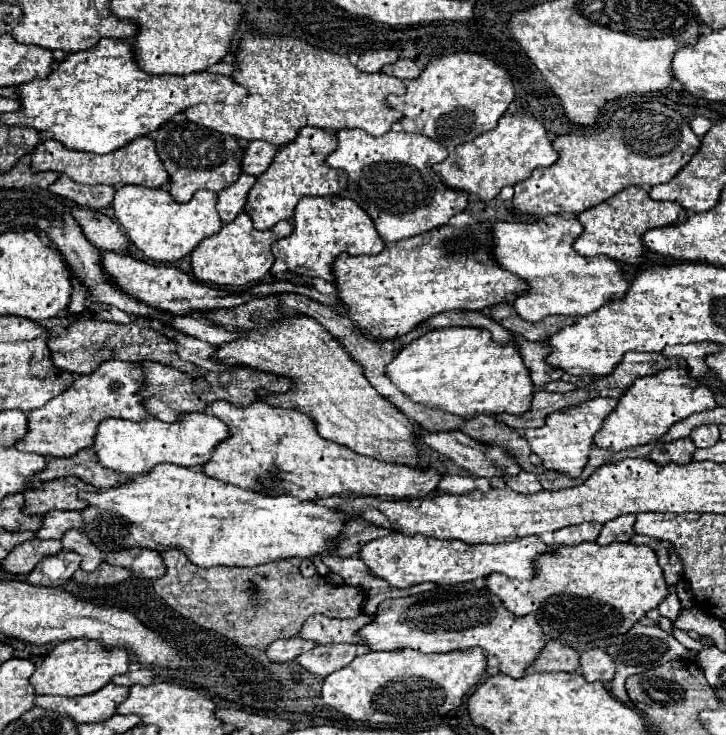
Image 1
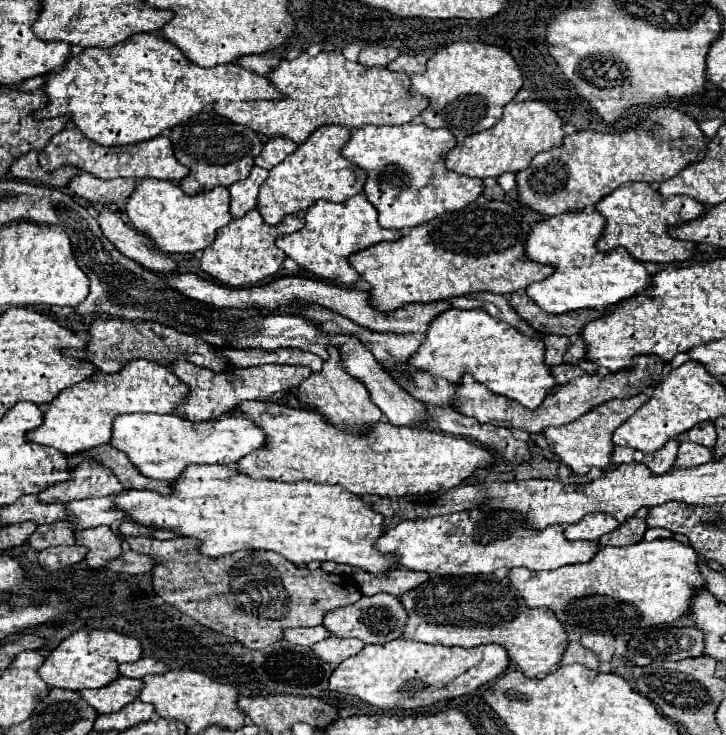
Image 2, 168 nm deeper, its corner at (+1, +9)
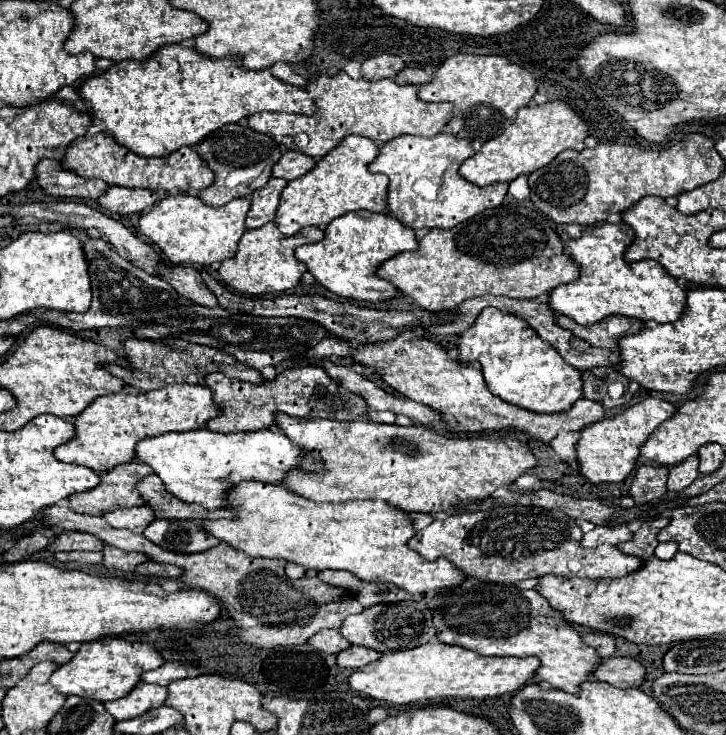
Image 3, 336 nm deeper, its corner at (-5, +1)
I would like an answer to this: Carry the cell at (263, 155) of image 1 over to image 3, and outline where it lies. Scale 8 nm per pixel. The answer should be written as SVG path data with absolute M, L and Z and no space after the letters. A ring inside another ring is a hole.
M285 152L281 156L281 160L273 166L273 176L295 180L295 178L307 174L313 168L315 168L315 158L313 156L307 156L303 152Z

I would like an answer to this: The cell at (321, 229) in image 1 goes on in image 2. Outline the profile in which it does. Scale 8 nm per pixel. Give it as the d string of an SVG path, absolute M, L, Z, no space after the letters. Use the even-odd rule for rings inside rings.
M357 194L341 204L315 202L313 206L309 206L309 212L305 212L305 226L293 234L277 238L275 246L283 250L289 258L293 258L301 268L313 272L317 278L329 280L337 286L345 286L359 280L359 274L347 262L347 258L353 252L359 252L383 240L397 240L397 238L399 232L381 228L373 204L367 202L363 194Z

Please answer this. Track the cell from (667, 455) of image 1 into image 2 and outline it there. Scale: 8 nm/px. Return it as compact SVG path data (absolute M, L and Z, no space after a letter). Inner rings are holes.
M667 442L661 450L653 452L653 454L645 454L645 452L635 452L635 460L649 466L653 470L653 474L663 474L667 470L671 470L673 460L677 458L677 442Z

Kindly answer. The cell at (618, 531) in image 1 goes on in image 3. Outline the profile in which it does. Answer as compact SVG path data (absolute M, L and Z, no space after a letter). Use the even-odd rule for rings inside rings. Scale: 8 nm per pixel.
M657 518L657 520L649 520L649 522L643 522L641 528L633 534L633 538L629 542L623 542L619 544L617 548L625 554L633 554L633 556L639 556L643 560L647 558L653 558L653 550L657 548L657 534L659 530L663 530L665 526L669 524L669 518Z

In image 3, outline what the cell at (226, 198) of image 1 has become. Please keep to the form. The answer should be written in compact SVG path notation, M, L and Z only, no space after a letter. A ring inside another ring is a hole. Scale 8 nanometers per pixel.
M271 178L263 188L255 190L251 196L251 212L247 214L247 228L259 228L267 222L273 222L279 198L283 188L287 186L287 180L283 178Z

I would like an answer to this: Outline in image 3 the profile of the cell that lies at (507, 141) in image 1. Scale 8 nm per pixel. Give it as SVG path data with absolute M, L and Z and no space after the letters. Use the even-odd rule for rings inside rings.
M553 100L541 106L531 104L531 106L519 108L515 122L497 138L485 142L475 156L467 158L461 164L459 172L465 180L477 186L487 186L495 182L511 182L521 174L531 174L547 166L559 152L567 148L583 150L587 136L589 136L589 126L563 100Z

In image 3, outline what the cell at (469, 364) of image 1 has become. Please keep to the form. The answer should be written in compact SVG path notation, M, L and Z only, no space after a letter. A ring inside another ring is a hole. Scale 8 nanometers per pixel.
M485 308L475 324L461 334L459 362L479 362L489 390L509 404L531 412L563 412L583 398L583 372L567 364L557 350L531 330L523 318L507 314L499 308Z

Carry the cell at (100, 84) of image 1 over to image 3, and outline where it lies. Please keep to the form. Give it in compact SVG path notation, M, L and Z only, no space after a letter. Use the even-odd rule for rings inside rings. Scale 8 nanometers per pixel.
M171 44L159 48L149 60L123 60L113 64L101 76L89 78L79 94L87 104L93 106L95 118L103 120L107 134L111 134L119 144L127 146L139 156L167 156L181 146L195 146L207 134L223 128L225 124L239 122L255 112L287 112L287 114L315 114L317 106L309 98L307 90L281 82L269 70L247 70L241 56L227 58L207 58L195 48L183 44Z

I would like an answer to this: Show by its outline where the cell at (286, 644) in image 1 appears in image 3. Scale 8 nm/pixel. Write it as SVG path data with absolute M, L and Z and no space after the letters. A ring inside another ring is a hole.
M321 630L321 632L317 632L311 640L309 640L309 644L315 648L315 650L319 650L319 652L327 652L327 654L339 654L341 650L347 650L349 646L351 646L351 642L347 642L341 634L339 634L339 630Z

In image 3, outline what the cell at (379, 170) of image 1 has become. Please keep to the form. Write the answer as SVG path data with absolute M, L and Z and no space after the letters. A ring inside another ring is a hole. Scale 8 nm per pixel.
M447 132L433 138L405 134L383 144L369 170L389 176L389 210L399 222L413 230L453 228L487 208L501 206L507 196L507 182L481 188L459 176L459 166L473 154L475 150L471 142L455 138Z

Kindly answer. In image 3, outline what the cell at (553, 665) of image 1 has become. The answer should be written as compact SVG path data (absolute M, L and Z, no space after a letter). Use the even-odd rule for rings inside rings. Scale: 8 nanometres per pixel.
M607 658L601 666L593 672L595 680L607 682L617 688L639 688L645 682L647 668L635 658Z

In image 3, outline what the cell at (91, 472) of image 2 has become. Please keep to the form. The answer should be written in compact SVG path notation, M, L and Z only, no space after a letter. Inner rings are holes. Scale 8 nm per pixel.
M143 462L115 466L101 476L101 484L97 488L71 496L71 510L79 514L105 514L107 510L115 508L143 506L143 496L139 490L135 490L135 486L147 474L153 474L153 470Z

